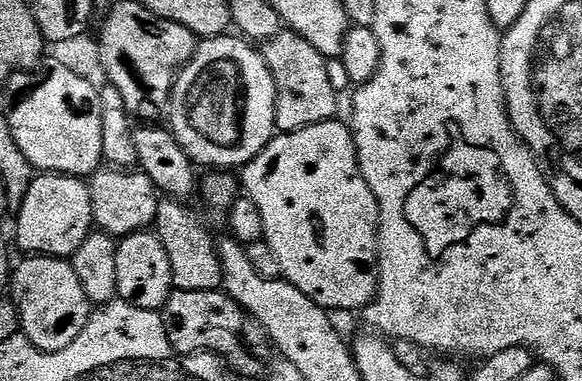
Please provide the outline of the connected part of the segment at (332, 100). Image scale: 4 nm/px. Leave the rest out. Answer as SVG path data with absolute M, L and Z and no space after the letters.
M292 31L280 34L279 42L274 44L271 68L277 80L277 128L282 133L294 133L303 127L332 121L338 116L339 94L327 79L327 58L311 45L307 39Z

